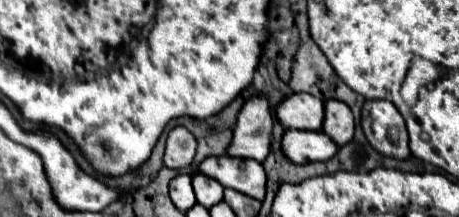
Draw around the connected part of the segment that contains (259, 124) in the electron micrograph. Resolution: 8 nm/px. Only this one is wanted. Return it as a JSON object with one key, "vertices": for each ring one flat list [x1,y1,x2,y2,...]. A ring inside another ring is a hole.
{"vertices":[[266,95,250,97,242,105,242,111,234,127,234,139,226,153,240,159,256,159,262,163,270,153,272,127,274,115,268,97]]}

